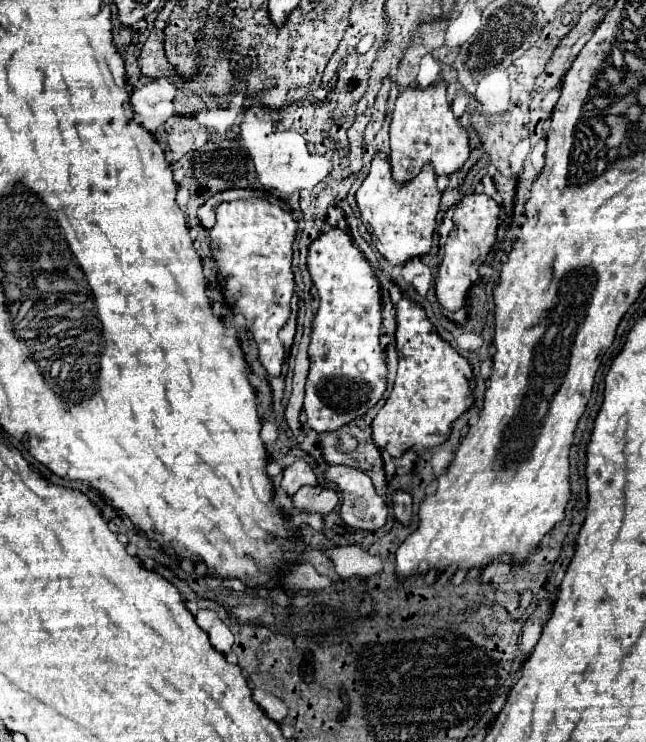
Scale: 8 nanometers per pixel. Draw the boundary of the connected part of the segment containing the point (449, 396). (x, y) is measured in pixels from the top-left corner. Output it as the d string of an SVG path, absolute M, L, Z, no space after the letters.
M407 297L397 303L397 353L399 369L393 391L371 423L373 443L387 449L391 457L401 457L409 449L423 451L443 443L453 421L473 405L473 371L469 361L439 337L425 309Z

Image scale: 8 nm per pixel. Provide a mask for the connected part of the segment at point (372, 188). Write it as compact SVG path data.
M377 151L371 159L371 169L361 187L355 193L361 219L369 233L375 237L373 243L377 251L391 263L403 265L413 257L421 257L431 249L431 239L435 231L435 219L441 203L441 191L437 189L437 173L433 165L427 163L423 171L409 183L397 183L391 175L391 163L387 153Z

